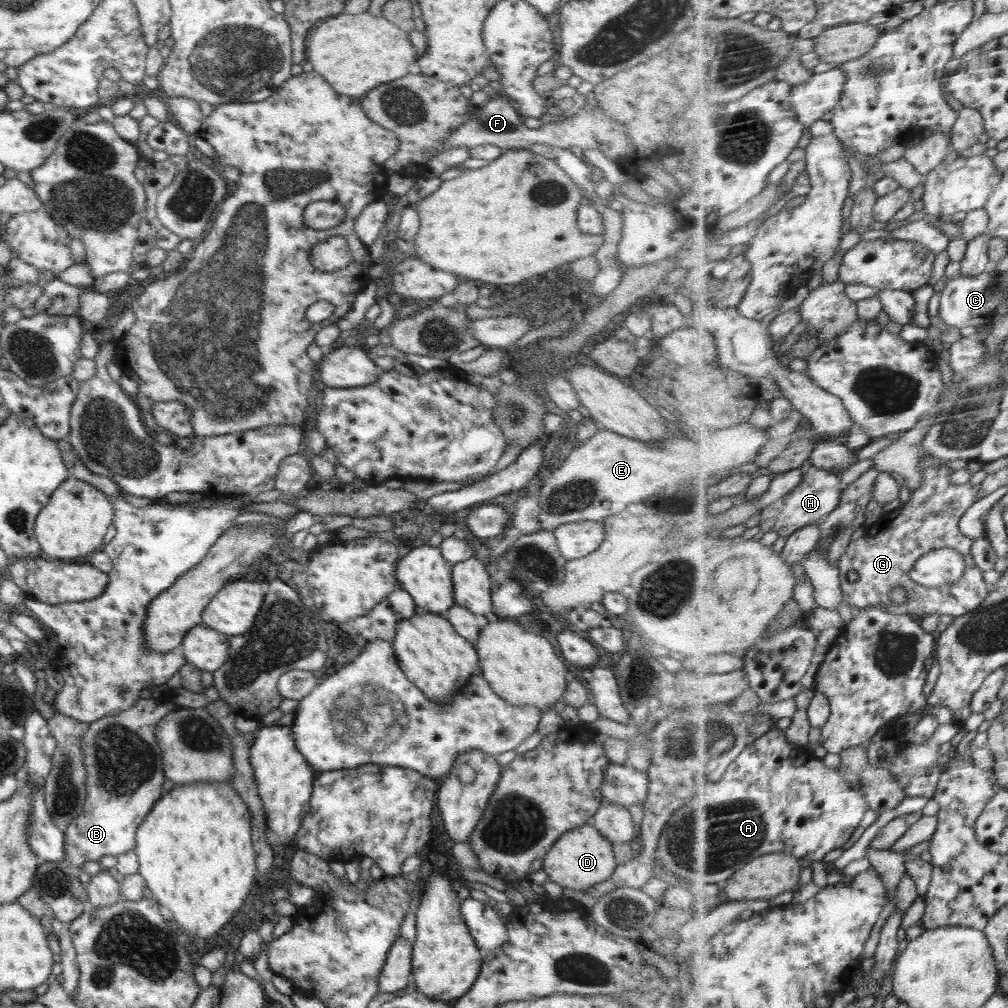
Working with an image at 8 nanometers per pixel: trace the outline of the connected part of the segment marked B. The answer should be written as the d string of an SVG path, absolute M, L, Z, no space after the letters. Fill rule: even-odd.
M140 698L124 712L89 723L81 738L87 799L82 814L63 832L66 861L80 868L89 861L100 862L106 855L118 857L134 850L139 824L164 794L163 752L155 730L158 721L176 708L178 705L162 698Z

